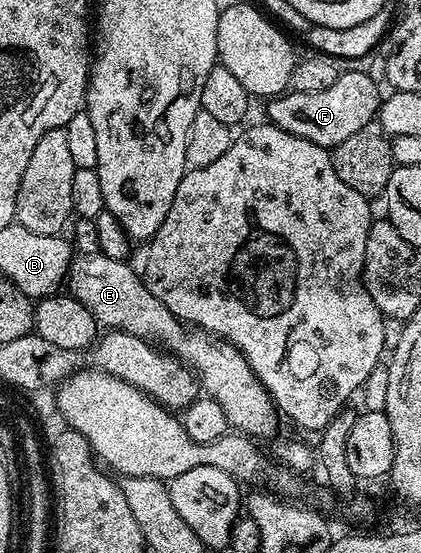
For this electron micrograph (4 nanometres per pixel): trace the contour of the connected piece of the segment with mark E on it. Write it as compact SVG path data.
M100 252L77 255L68 266L67 291L75 300L82 302L90 314L94 314L101 329L134 334L149 342L159 342L177 360L193 369L203 395L214 398L214 402L226 410L229 425L237 433L253 438L274 435L281 420L276 403L242 353L230 341L213 332L206 332L203 328L189 326L166 310L166 306L162 306L162 302L158 302L158 298L146 290L137 269L135 272L130 265L128 260L106 258Z

